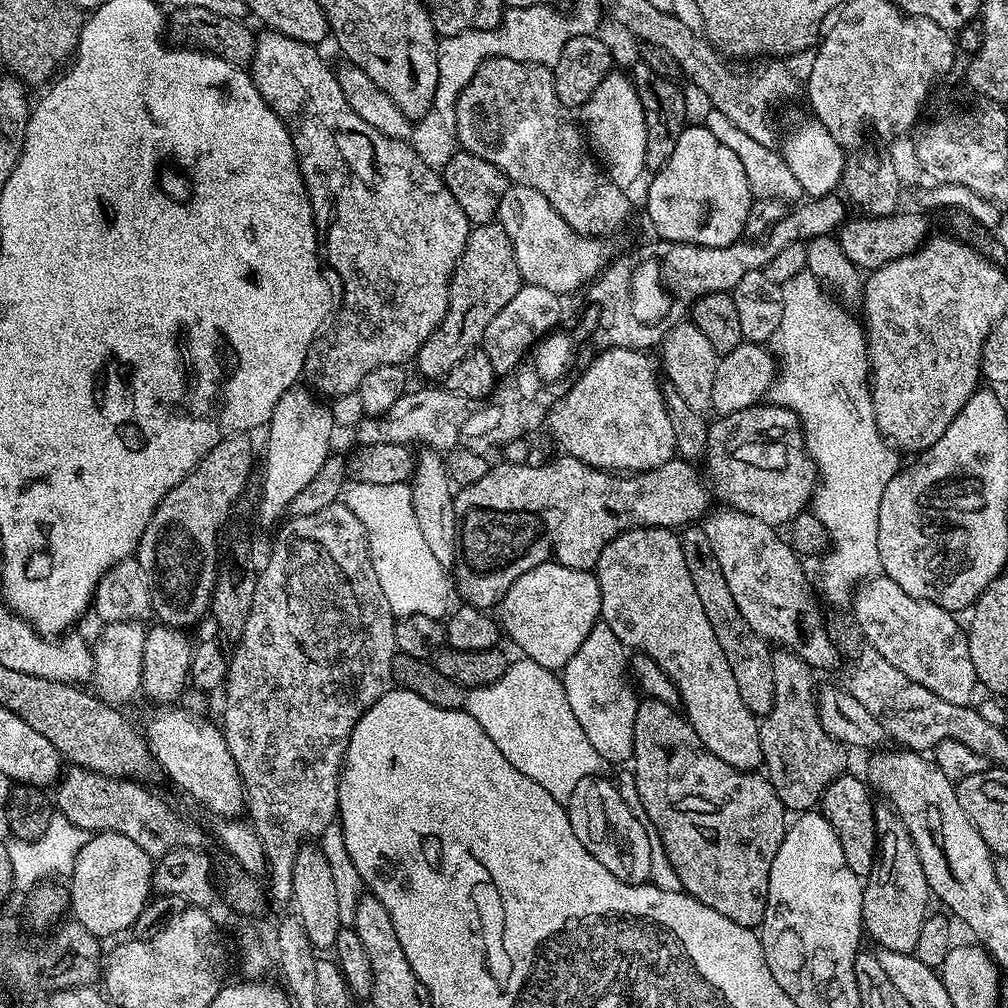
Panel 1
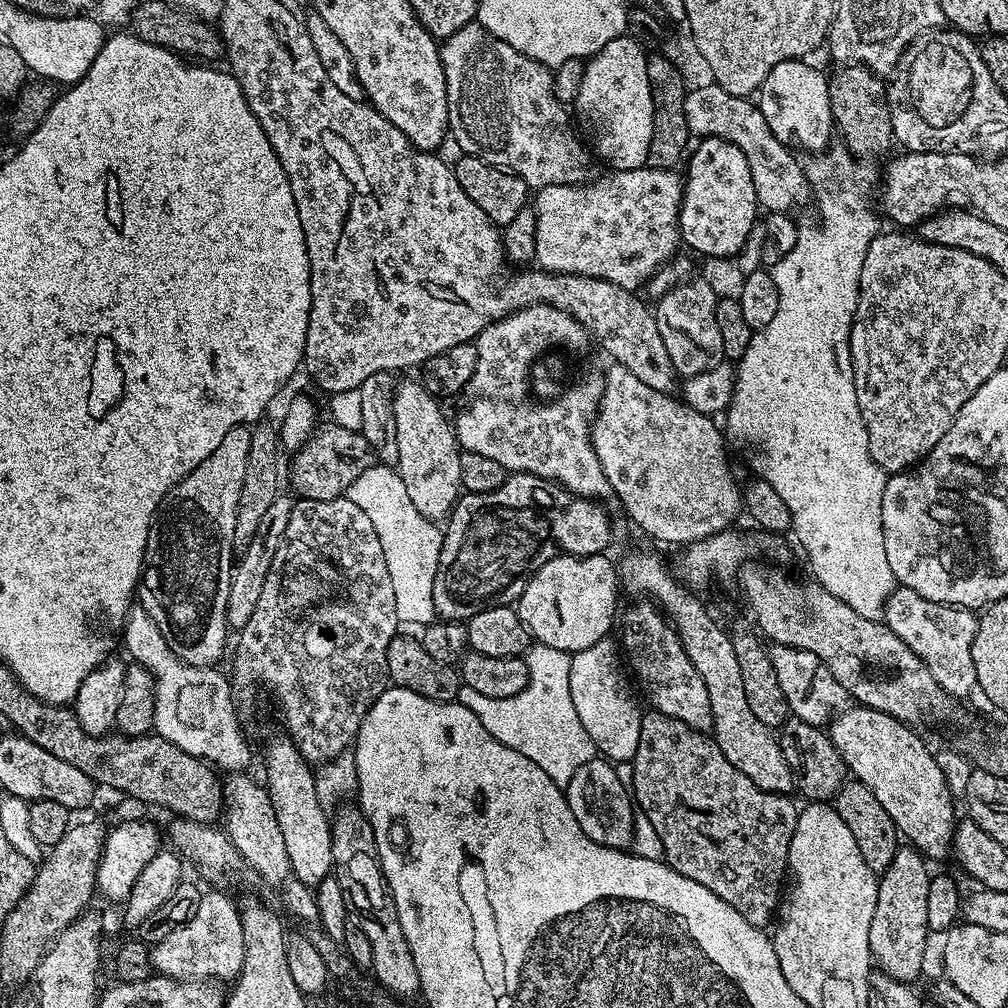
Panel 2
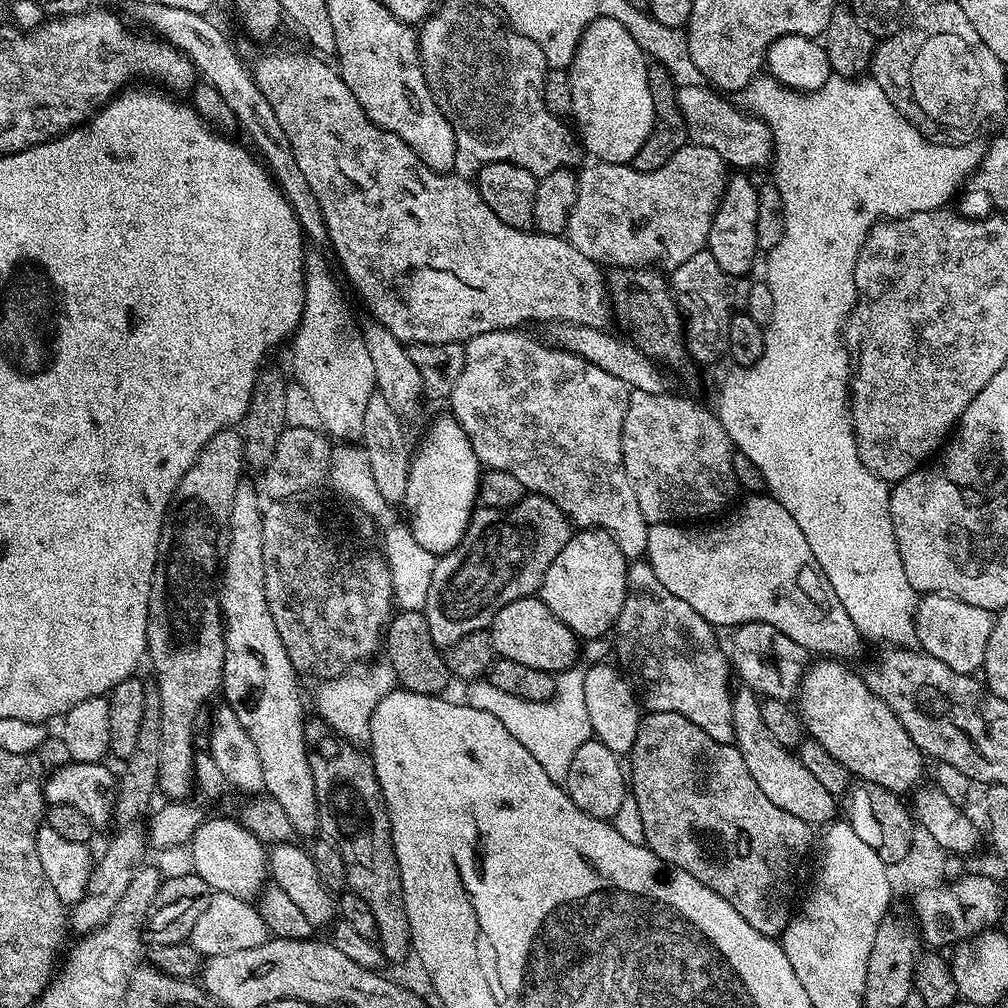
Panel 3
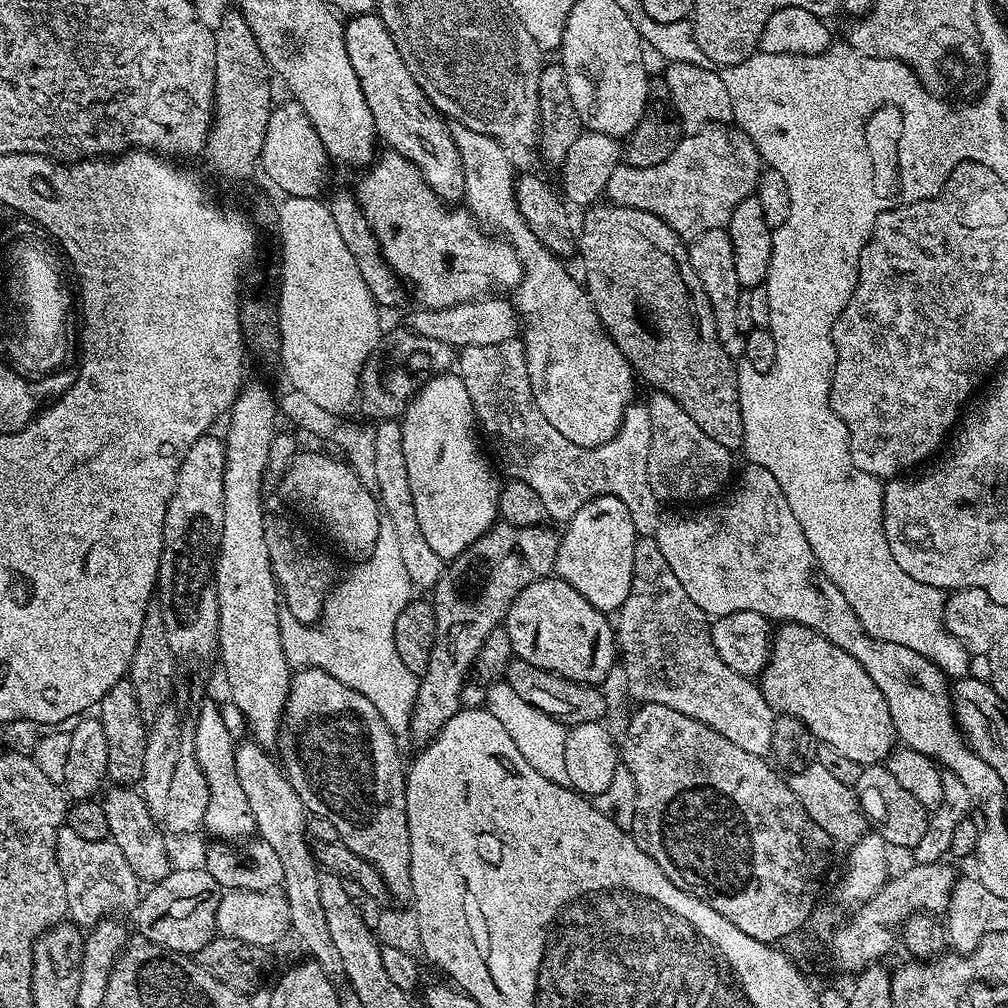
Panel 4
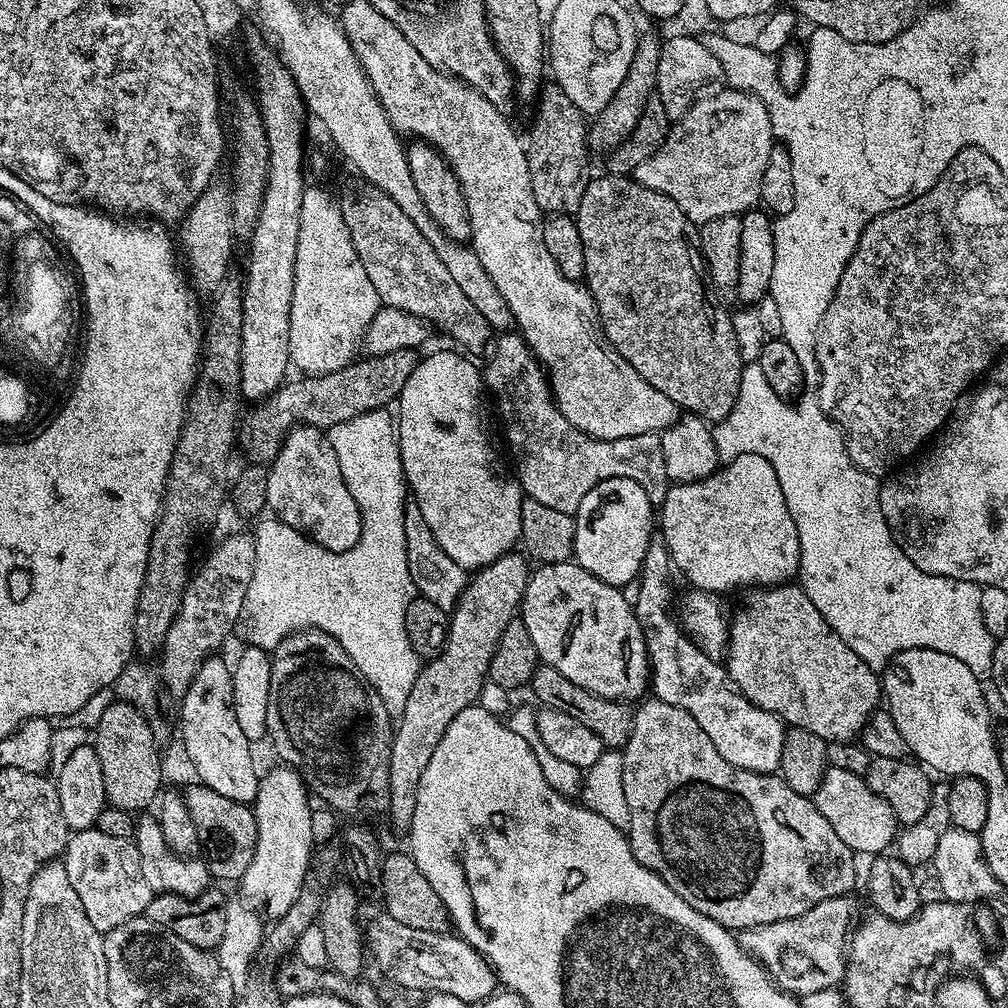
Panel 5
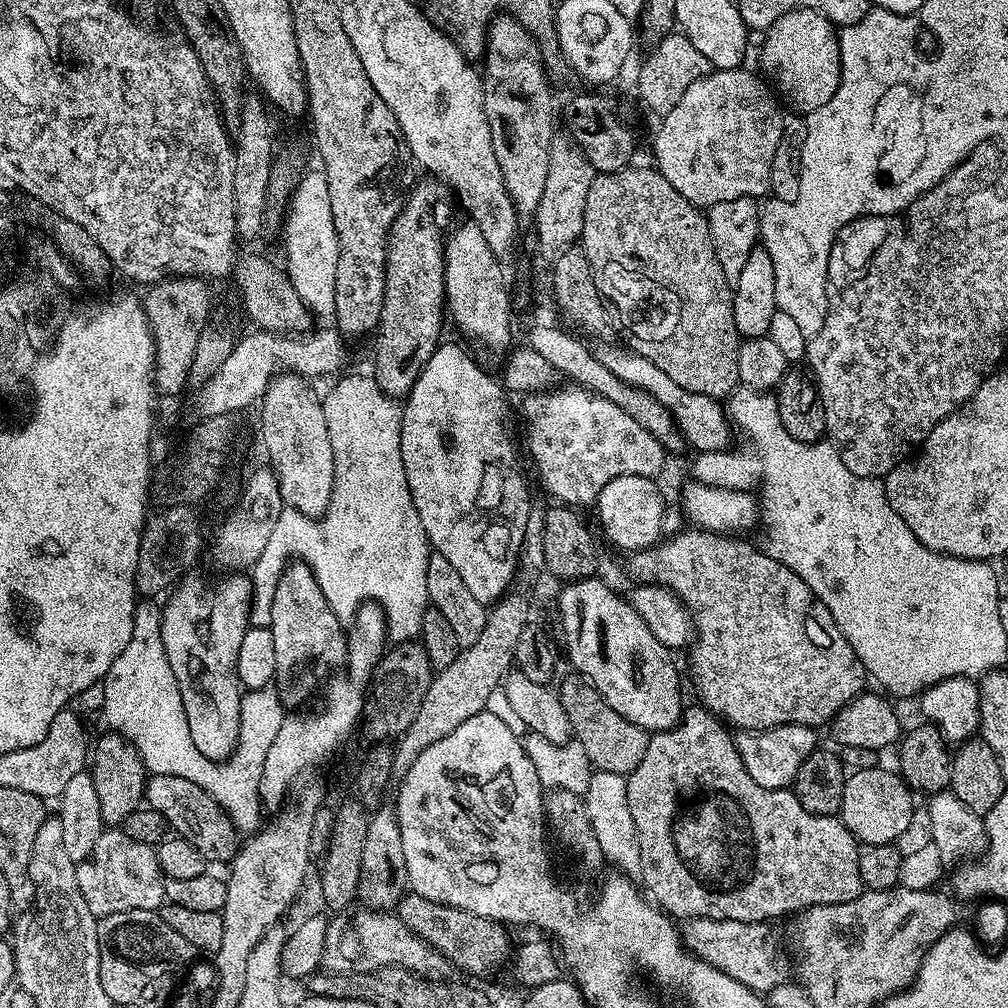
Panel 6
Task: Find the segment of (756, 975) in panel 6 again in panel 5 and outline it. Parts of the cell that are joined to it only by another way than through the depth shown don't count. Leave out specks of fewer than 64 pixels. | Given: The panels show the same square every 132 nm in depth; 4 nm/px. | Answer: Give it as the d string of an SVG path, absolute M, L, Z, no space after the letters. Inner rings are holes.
M848 896L830 898L826 902L818 902L818 906L806 910L806 914L801 916L786 918L782 922L770 922L762 926L743 929L738 936L740 948L747 952L753 960L760 961L776 987L787 992L790 996L801 998L808 994L817 993L818 990L835 988L844 979L846 937L853 927L852 904L850 901L851 899Z

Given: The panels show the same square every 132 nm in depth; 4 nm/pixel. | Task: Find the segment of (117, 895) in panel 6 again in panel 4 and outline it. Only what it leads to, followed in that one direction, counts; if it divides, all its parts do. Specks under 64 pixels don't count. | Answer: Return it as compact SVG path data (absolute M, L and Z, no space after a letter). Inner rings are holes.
M67 826L59 828L56 832L56 861L58 866L62 870L62 878L66 882L66 902L68 903L68 916L70 917L71 923L79 926L81 929L87 930L93 928L99 920L109 919L113 914L120 914L116 912L127 913L129 910L135 909L141 895L142 895L142 884L141 881L137 880L134 870L130 870L130 862L126 862L126 854L122 854L122 850L118 850L116 843L110 838L107 840L99 840L98 842L90 842L86 838L81 838L78 834L74 834L74 830L70 830Z

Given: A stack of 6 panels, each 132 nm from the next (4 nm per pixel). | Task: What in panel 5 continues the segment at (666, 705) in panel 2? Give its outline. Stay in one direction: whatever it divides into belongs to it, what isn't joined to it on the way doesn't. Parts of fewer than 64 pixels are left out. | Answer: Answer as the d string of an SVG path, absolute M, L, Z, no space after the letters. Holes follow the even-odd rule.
M653 538L640 567L640 589L634 595L636 617L648 647L651 695L662 702L670 702L670 706L686 710L690 718L694 718L694 722L698 722L698 726L710 734L710 742L714 742L718 754L722 754L730 766L765 774L779 773L786 735L784 721L754 706L736 691L729 681L725 665L719 660L706 658L706 654L702 654L702 650L698 650L698 646L694 646L694 642L684 633L679 619L674 615L673 568L663 539Z

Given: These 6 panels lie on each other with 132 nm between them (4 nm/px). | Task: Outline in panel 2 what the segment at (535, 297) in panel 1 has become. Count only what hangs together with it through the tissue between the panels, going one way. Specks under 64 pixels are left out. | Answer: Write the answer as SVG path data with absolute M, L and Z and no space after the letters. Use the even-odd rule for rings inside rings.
M531 304L525 308L520 308L516 312L511 312L509 316L503 316L498 322L486 326L486 330L482 330L474 341L476 349L478 350L478 366L474 366L473 374L473 376L476 377L476 392L484 392L484 396L496 396L496 392L520 392L520 376L524 376L524 368L532 368L533 364L545 354L551 353L553 350L560 350L556 348L564 347L568 352L580 352L587 346L588 340L590 341L589 333L584 331L583 326L581 326L573 316L566 314L562 310L558 310L552 304Z

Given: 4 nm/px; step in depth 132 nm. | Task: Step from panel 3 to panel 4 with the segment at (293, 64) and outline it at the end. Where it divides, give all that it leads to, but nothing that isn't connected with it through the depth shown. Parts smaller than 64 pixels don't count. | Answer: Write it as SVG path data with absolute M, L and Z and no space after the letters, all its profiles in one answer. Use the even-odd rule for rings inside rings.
M391 150L384 153L367 169L368 172L354 187L354 195L364 217L376 233L380 254L388 267L416 291L416 304L426 308L449 308L471 300L487 297L495 288L515 289L520 283L522 269L518 254L503 238L491 240L479 220L464 206L449 206L426 186L426 178L414 162Z

